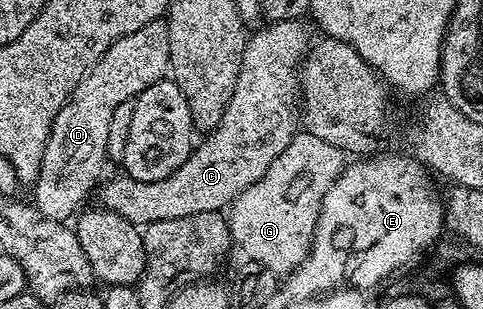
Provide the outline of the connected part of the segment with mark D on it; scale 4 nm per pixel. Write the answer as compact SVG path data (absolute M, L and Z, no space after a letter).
M164 21L147 24L147 28L139 28L139 32L131 32L107 52L89 69L88 74L78 86L75 92L69 97L68 102L55 116L51 136L47 140L47 148L43 152L43 164L39 168L39 176L31 187L33 193L32 201L41 214L42 218L50 218L52 221L64 223L72 219L82 209L85 197L98 189L102 181L101 173L105 170L105 162L109 158L107 148L107 132L111 129L111 115L115 108L123 104L123 100L134 100L138 94L142 94L151 84L162 81L170 73L169 52L168 52L168 28Z

